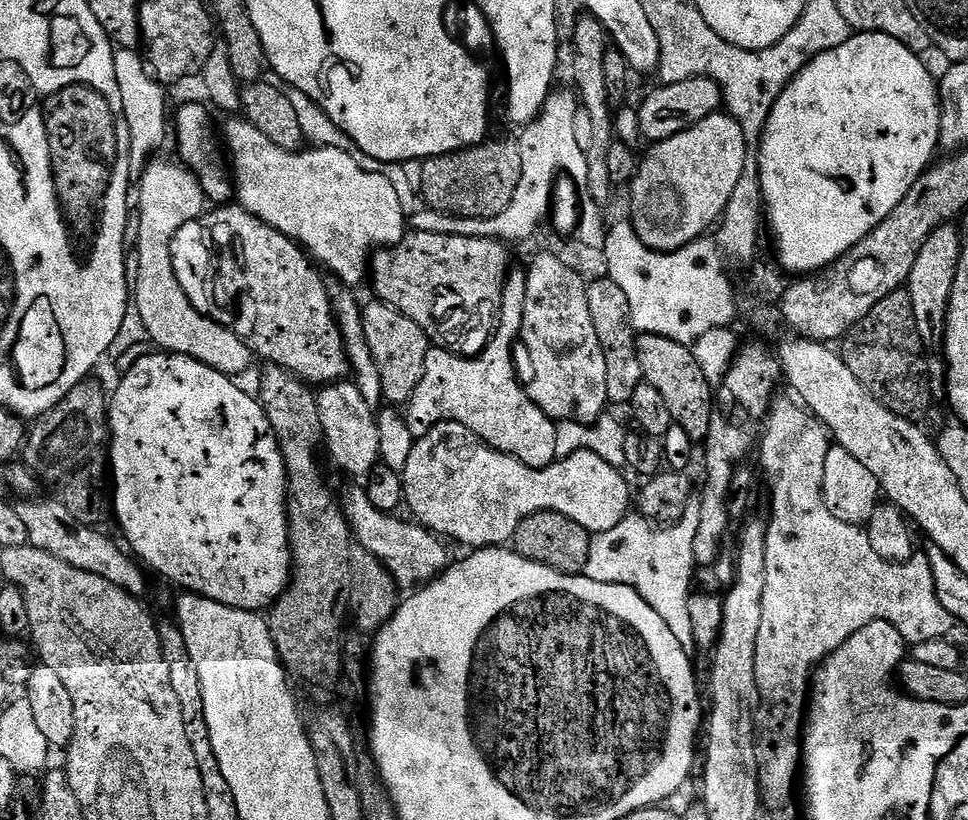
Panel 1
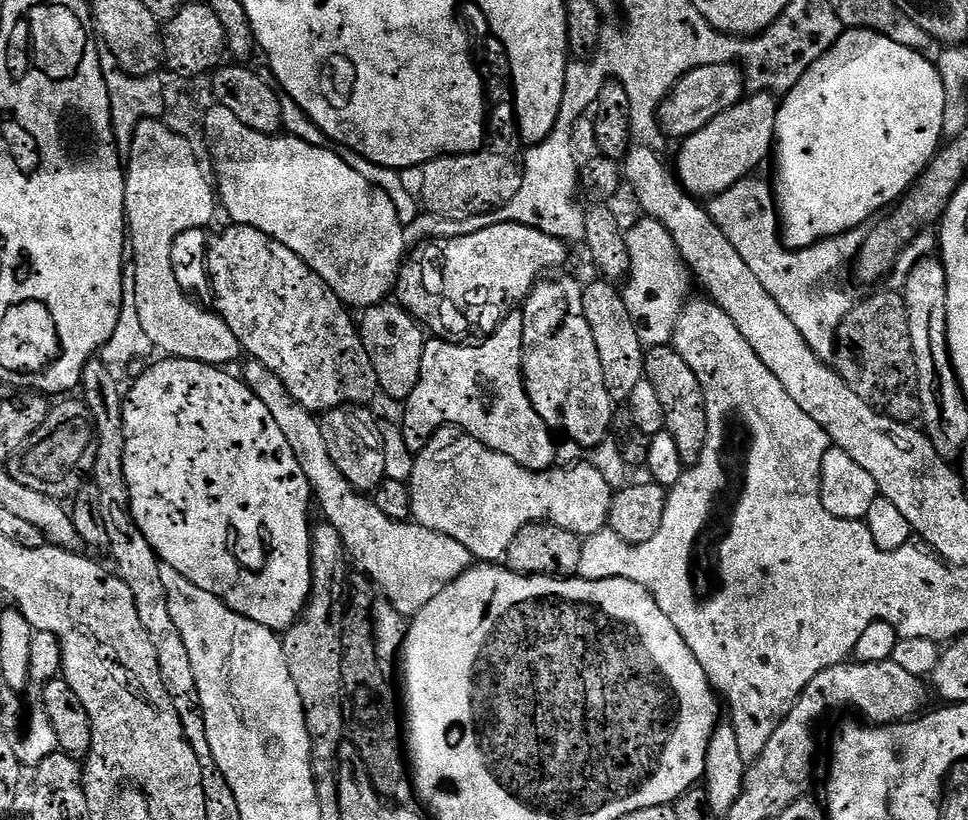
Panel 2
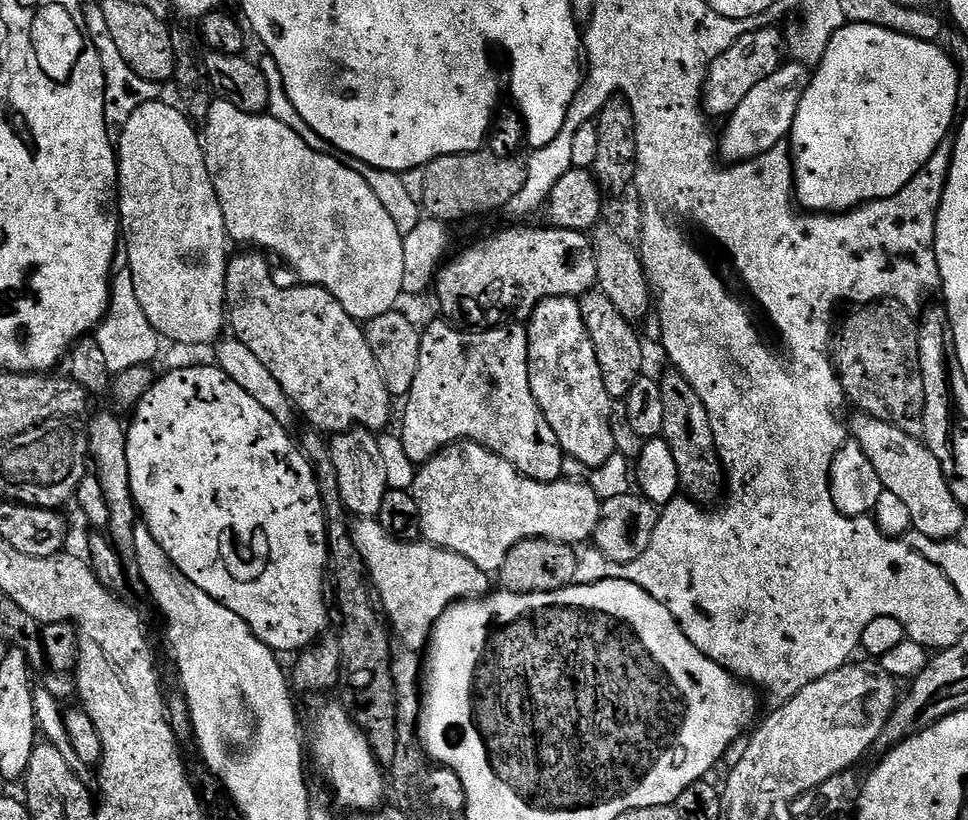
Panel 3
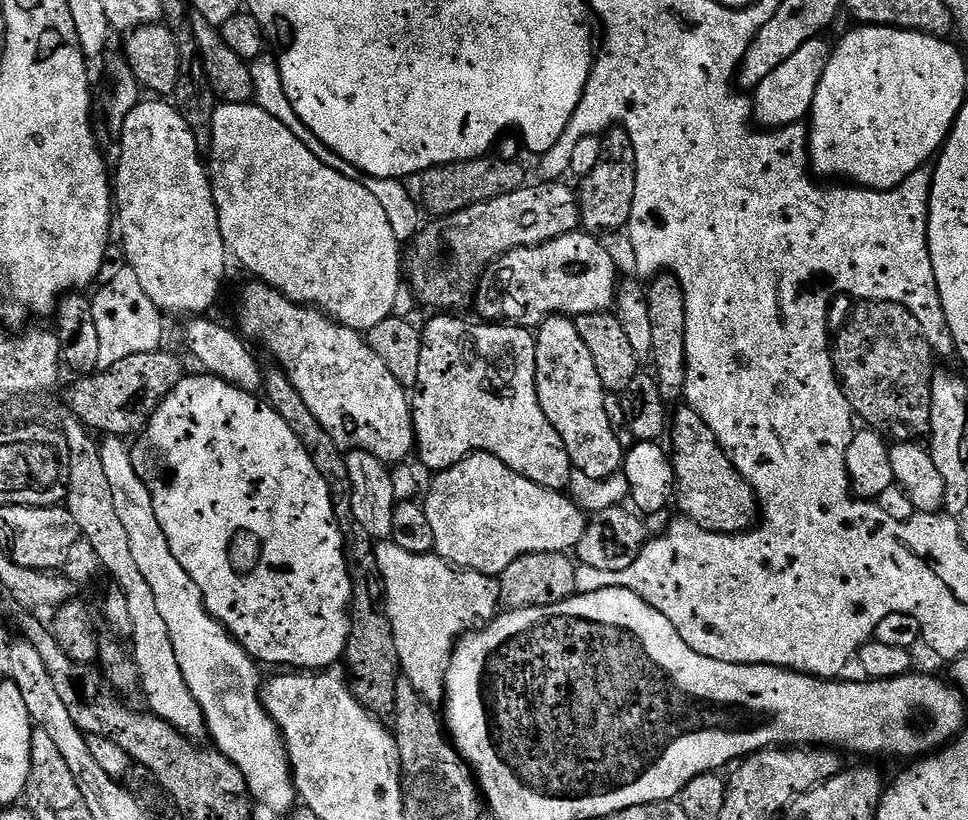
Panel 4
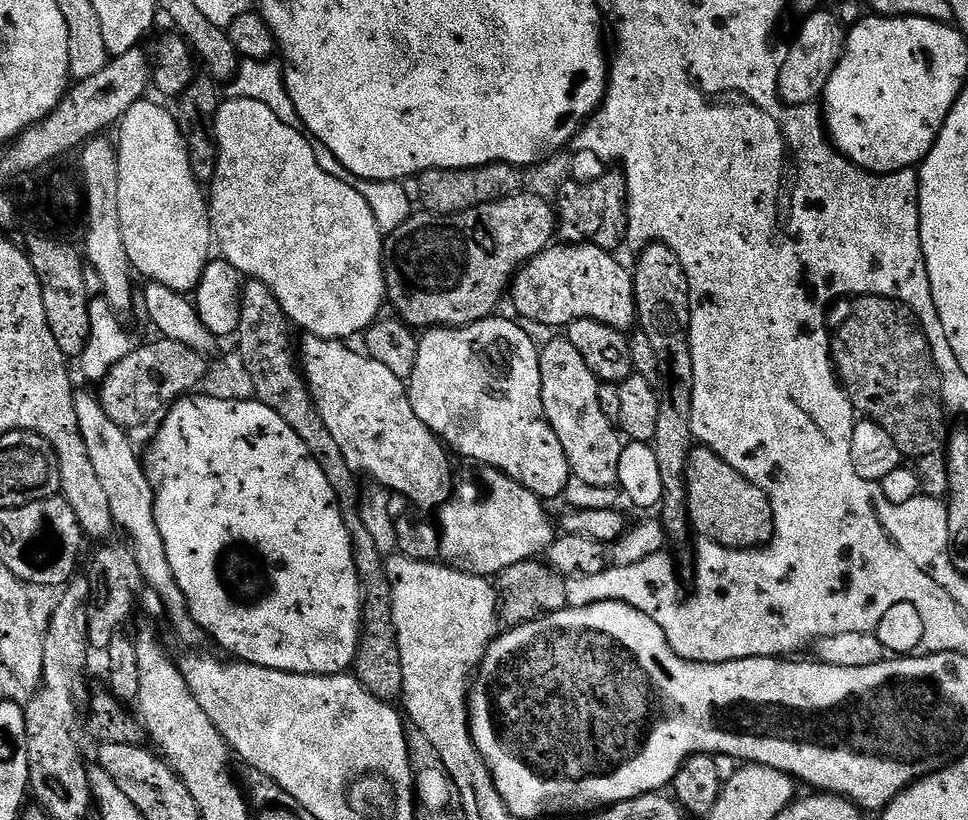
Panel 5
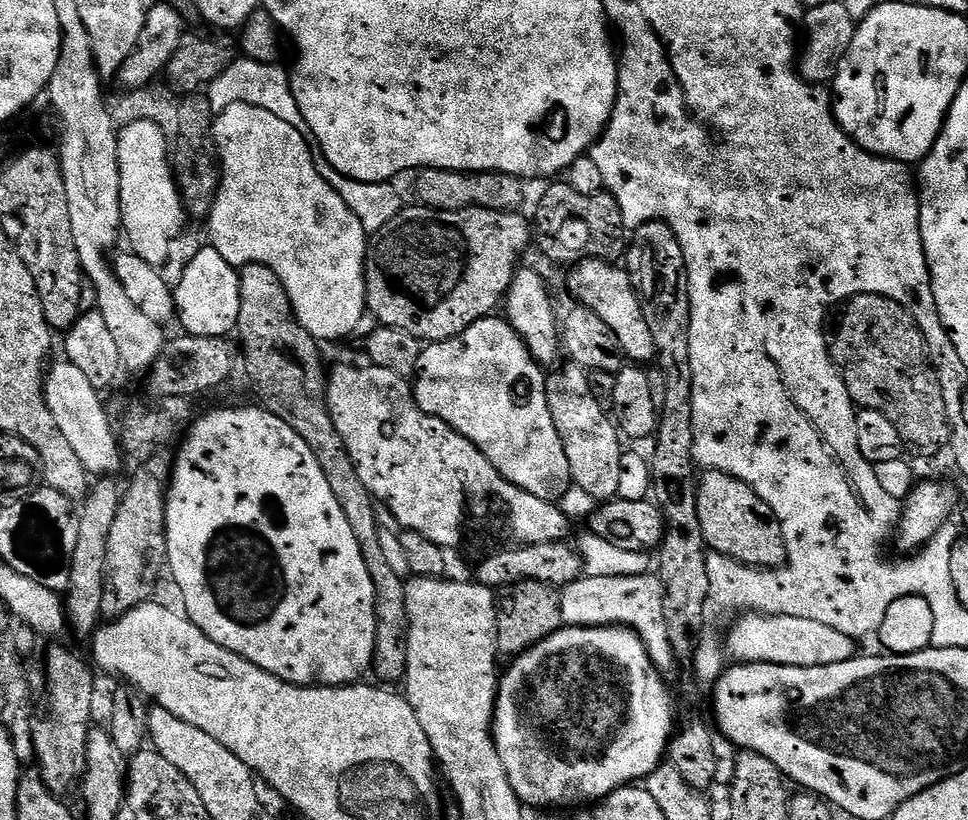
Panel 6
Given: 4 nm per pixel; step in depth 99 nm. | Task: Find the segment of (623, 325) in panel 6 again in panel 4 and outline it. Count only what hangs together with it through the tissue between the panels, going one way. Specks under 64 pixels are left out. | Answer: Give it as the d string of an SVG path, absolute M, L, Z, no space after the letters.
M577 230L545 244L533 248L515 248L505 256L499 256L480 277L480 285L476 287L474 305L480 315L477 317L484 322L507 322L518 328L535 330L550 316L575 318L582 314L609 311L616 302L616 264L611 254L596 240L599 239L595 235Z

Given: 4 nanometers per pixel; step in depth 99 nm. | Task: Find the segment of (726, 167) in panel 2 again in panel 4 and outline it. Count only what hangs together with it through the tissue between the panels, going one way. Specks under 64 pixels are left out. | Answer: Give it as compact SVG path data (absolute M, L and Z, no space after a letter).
M824 38L807 40L778 70L766 74L760 85L754 90L754 120L761 129L771 130L784 128L788 124L799 124L809 119L812 111L814 94L818 90L818 82L826 70L826 62L830 55L830 44Z

